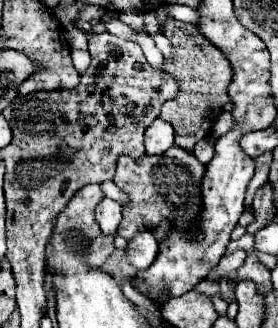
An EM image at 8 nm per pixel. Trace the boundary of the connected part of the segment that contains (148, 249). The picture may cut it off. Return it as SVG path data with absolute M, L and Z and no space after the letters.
M141 232L137 234L127 248L127 256L129 262L137 268L137 270L147 270L159 252L159 242L155 240L155 236L151 232Z

